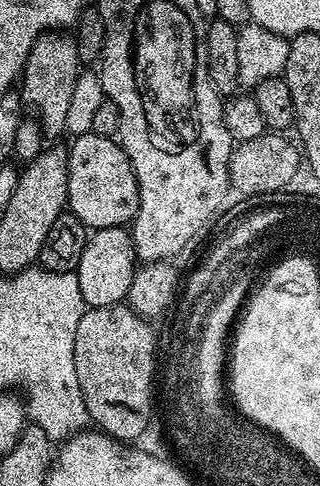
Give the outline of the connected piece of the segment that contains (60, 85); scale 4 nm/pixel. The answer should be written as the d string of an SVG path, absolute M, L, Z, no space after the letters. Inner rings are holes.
M47 31L31 45L31 53L21 70L19 94L24 110L37 119L46 136L66 134L67 105L82 67L81 58L77 56L77 41L72 34Z

